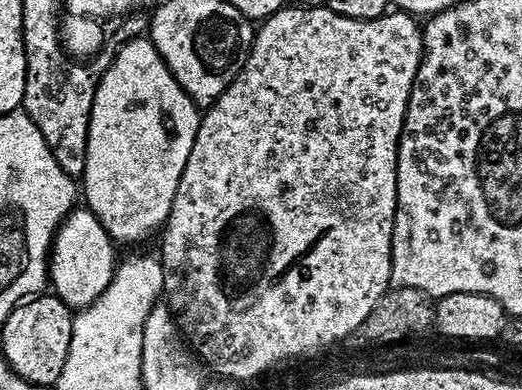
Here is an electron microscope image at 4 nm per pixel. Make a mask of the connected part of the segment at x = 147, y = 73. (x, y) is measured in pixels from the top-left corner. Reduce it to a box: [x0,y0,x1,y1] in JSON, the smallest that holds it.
[83,36,202,242]

